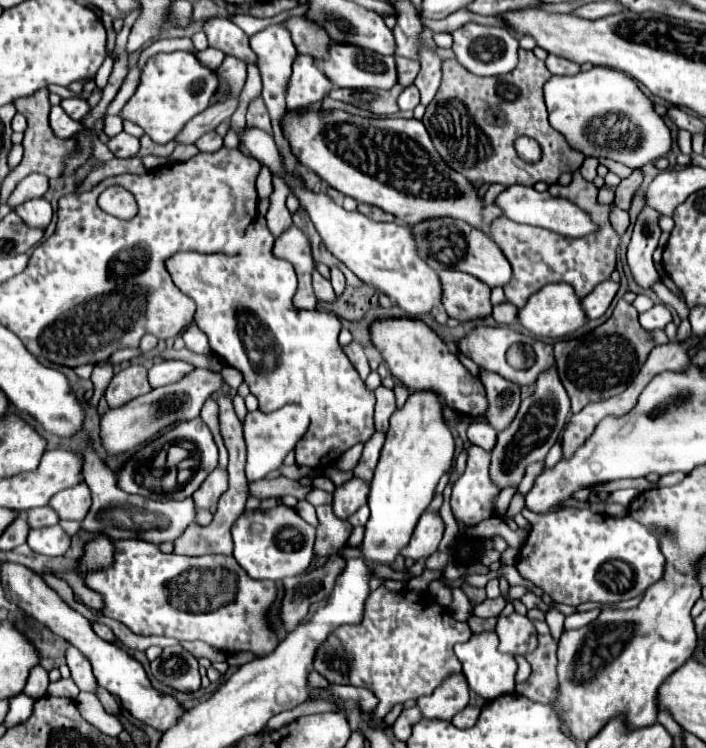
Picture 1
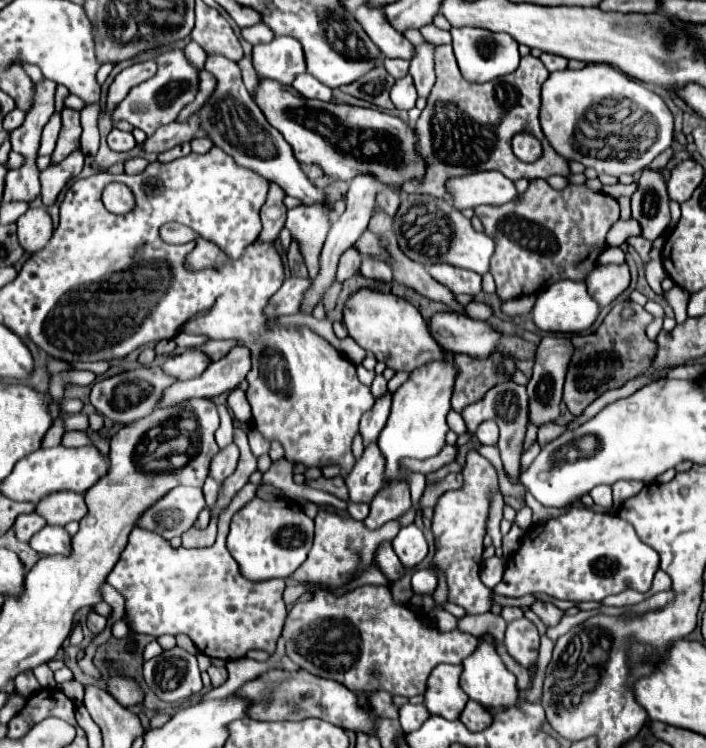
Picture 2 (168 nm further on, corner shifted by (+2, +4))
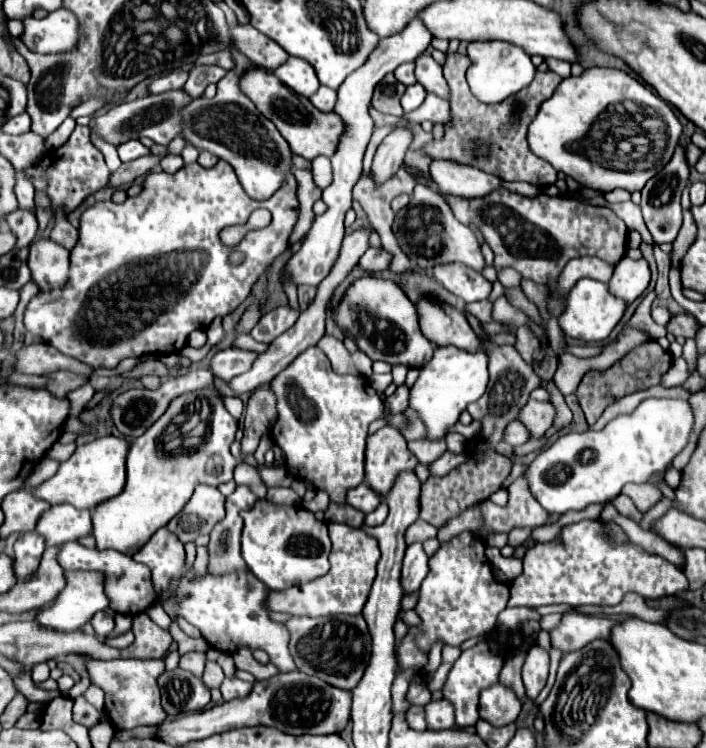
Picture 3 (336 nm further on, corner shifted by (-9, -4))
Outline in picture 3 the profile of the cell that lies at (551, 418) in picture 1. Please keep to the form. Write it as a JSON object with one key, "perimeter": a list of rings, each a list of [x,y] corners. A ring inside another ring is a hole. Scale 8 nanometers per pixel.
{"perimeter":[[[648,294],[648,296],[642,300],[642,304],[636,308],[632,320],[628,322],[628,326],[630,326],[630,328],[640,328],[640,330],[644,330],[650,338],[658,340],[658,338],[666,336],[666,326],[658,326],[658,324],[652,320],[652,316],[650,316],[650,304],[652,304],[652,300],[654,300],[654,294]]]}

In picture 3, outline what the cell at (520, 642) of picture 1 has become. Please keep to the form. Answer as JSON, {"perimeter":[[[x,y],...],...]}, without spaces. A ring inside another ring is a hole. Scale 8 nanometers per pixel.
{"perimeter":[[[532,646],[528,650],[524,666],[522,666],[522,680],[524,680],[526,694],[530,700],[536,700],[536,696],[544,688],[546,678],[548,678],[548,664],[550,664],[548,650],[540,646]]]}

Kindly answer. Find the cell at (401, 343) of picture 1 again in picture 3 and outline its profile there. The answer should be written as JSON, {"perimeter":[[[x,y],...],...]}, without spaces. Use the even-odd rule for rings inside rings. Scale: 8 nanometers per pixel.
{"perimeter":[[[364,276],[356,280],[348,288],[342,304],[336,308],[334,320],[344,330],[344,334],[352,336],[358,348],[372,360],[382,360],[392,366],[404,364],[408,368],[422,368],[426,362],[432,360],[434,344],[422,334],[418,326],[416,306],[392,280],[382,280],[374,276]]]}

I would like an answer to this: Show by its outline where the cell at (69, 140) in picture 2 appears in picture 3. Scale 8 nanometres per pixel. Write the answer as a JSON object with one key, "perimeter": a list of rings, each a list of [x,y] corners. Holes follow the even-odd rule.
{"perimeter":[[[76,126],[64,146],[46,154],[36,166],[30,166],[26,172],[30,174],[36,188],[48,192],[48,196],[52,198],[54,210],[56,206],[60,206],[60,202],[64,202],[64,206],[68,206],[68,212],[72,212],[94,190],[108,186],[108,178],[110,178],[110,170],[104,162],[102,152],[96,150],[90,142],[88,126]]]}

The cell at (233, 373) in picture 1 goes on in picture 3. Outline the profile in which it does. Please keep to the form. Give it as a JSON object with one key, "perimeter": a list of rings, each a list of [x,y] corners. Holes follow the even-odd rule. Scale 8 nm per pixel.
{"perimeter":[[[258,388],[250,396],[246,408],[240,462],[246,462],[246,456],[256,452],[260,436],[272,428],[274,420],[276,420],[276,396],[268,388]]]}

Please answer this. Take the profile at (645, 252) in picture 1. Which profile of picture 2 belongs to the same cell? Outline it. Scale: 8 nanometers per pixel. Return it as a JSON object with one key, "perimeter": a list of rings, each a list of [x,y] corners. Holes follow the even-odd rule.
{"perimeter":[[[643,170],[637,180],[637,190],[631,196],[633,218],[639,220],[643,236],[655,240],[669,224],[669,194],[661,170]]]}

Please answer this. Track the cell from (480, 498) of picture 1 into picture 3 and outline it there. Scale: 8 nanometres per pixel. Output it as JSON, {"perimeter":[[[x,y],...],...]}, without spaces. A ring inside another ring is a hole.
{"perimeter":[[[462,532],[442,542],[430,558],[430,572],[420,586],[420,600],[414,608],[422,618],[418,630],[424,652],[428,652],[430,644],[436,640],[460,646],[468,638],[490,634],[498,622],[498,614],[506,608],[510,596],[508,588],[494,578],[492,566],[484,554],[484,542],[472,538],[472,532]]]}

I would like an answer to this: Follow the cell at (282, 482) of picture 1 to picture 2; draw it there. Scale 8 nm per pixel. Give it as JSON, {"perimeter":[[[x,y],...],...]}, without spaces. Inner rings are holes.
{"perimeter":[[[335,476],[335,478],[319,478],[319,480],[313,480],[309,482],[309,486],[313,488],[319,488],[323,492],[329,492],[345,502],[349,502],[349,492],[347,492],[347,486],[345,486],[345,478],[343,476]]]}

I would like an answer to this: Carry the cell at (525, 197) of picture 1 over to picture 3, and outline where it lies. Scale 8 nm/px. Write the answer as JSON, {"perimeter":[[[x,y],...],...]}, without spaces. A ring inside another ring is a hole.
{"perimeter":[[[432,162],[430,176],[438,186],[438,192],[452,198],[476,200],[490,196],[494,190],[504,188],[504,180],[480,172],[472,166],[454,166],[456,162]]]}

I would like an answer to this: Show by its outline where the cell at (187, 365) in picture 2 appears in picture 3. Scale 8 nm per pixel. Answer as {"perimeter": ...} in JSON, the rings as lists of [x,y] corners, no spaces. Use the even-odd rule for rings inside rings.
{"perimeter":[[[226,348],[226,350],[214,354],[214,358],[210,360],[210,370],[212,370],[214,378],[220,378],[220,380],[228,382],[234,376],[246,372],[252,366],[254,360],[256,360],[256,352]]]}

